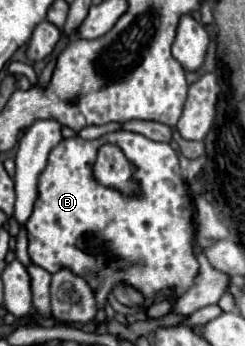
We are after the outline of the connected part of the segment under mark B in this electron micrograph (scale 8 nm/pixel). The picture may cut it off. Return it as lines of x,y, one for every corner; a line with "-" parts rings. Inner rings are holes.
105,133
93,141
71,137
53,147
49,163
39,177
39,197
25,229
31,261
49,273
65,267
83,277
93,289
99,309
109,303
107,297
119,283
141,293
143,307
149,307
157,293
167,289
171,289
167,299
177,301
191,289
199,273
199,261
193,251
193,199
181,177
179,157
169,143
155,143
139,133
-
107,141
115,141
135,165
137,191
133,195
103,189
93,177
97,149

